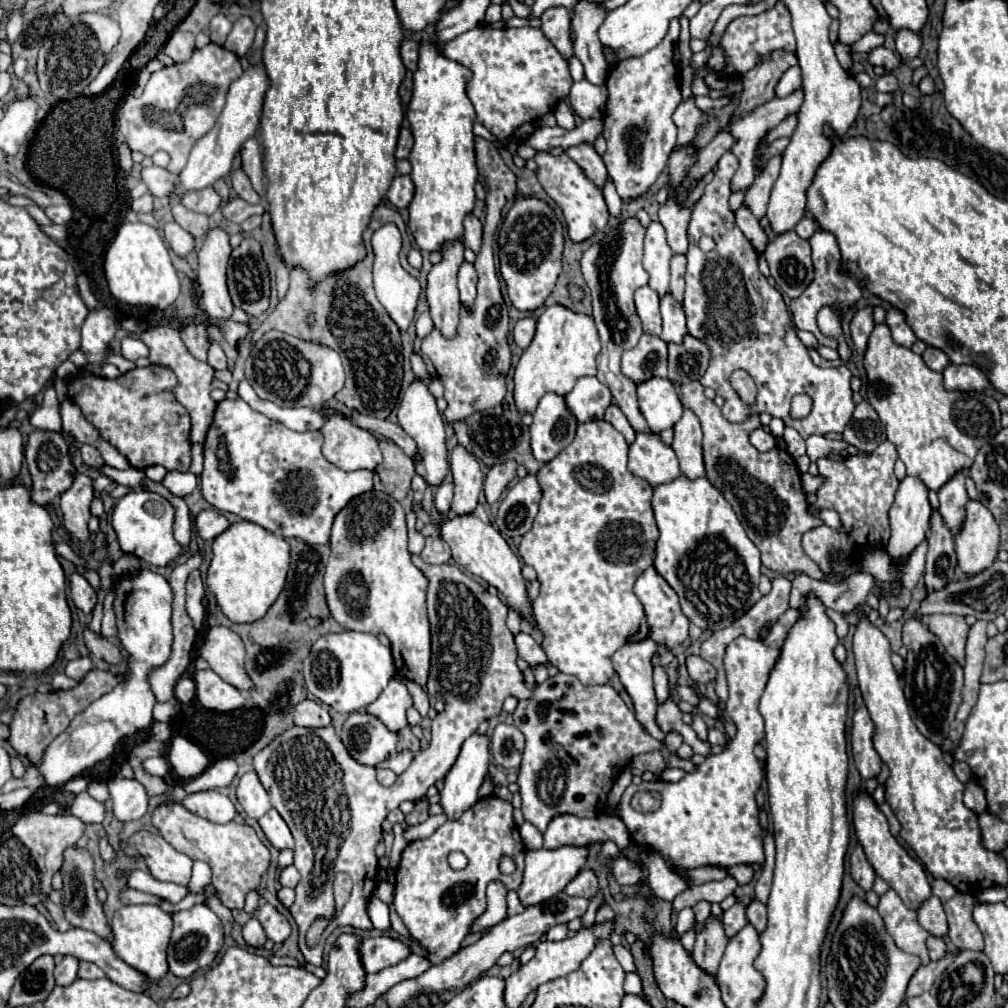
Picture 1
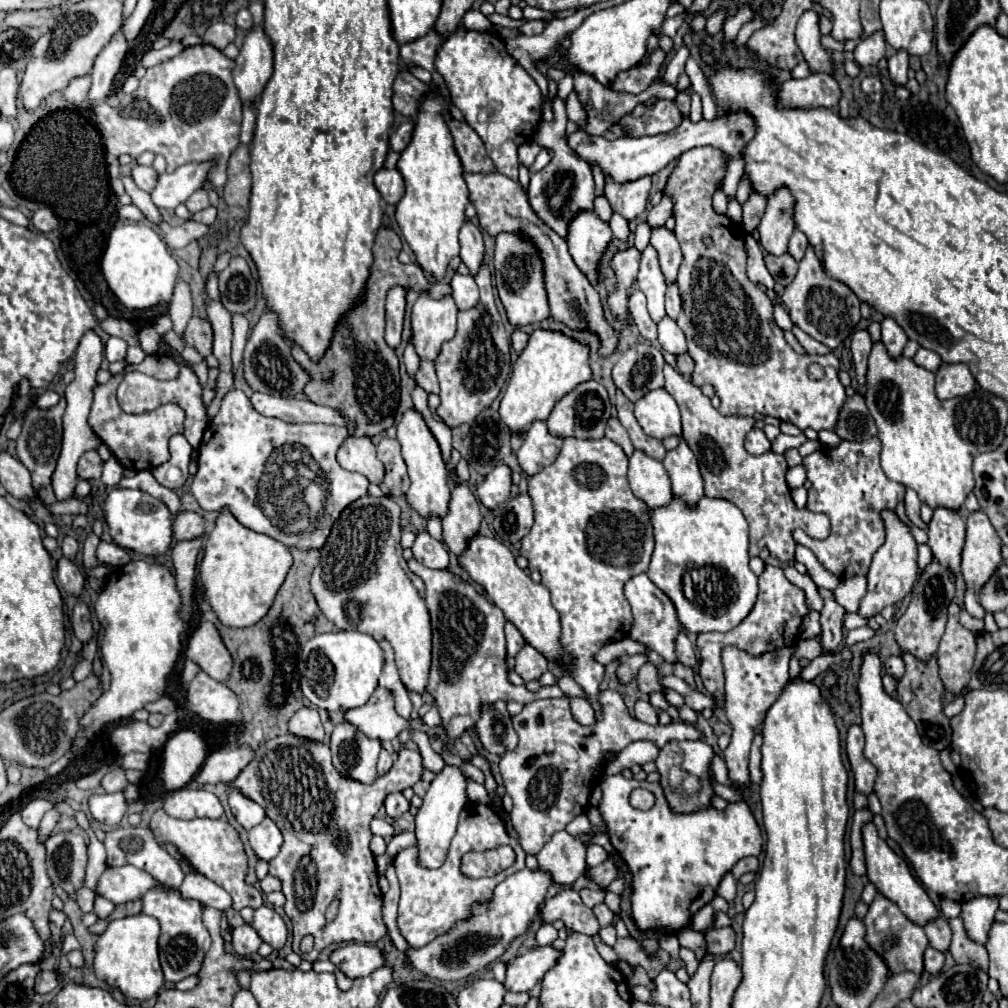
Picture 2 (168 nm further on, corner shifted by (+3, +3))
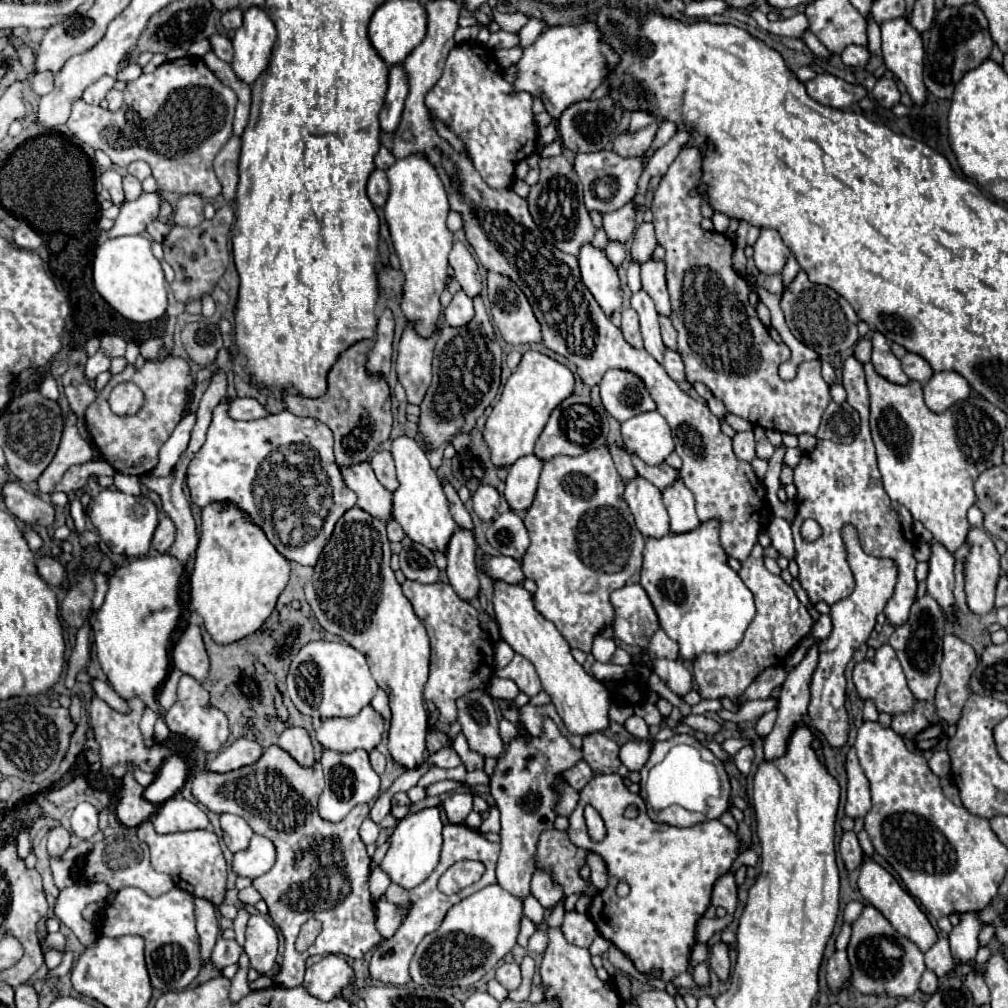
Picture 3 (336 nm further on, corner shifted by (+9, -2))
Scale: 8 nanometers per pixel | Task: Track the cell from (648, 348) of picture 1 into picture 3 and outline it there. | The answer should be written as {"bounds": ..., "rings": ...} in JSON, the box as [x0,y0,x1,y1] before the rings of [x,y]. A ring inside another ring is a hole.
{"bounds":[600,369,656,423],"rings":[[[610,369],[600,381],[600,397],[606,411],[620,423],[656,407],[644,381],[624,369]]]}

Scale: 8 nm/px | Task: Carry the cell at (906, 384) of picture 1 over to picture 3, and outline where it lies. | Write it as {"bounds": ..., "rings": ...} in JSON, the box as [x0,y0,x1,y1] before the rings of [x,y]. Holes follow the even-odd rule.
{"bounds":[864,363,1006,553],"rings":[[[866,363],[864,371],[870,391],[872,441],[876,447],[878,469],[882,473],[884,489],[892,501],[902,503],[914,519],[922,521],[924,527],[932,531],[936,541],[940,541],[942,545],[946,545],[946,549],[954,553],[964,545],[966,533],[970,529],[966,511],[976,503],[972,485],[978,473],[982,473],[982,469],[1002,463],[1002,433],[1006,431],[1006,413],[982,397],[968,397],[964,401],[958,401],[954,409],[934,413],[926,407],[922,399],[922,385],[918,381],[910,381],[906,385],[890,383],[874,371],[872,363]]]}

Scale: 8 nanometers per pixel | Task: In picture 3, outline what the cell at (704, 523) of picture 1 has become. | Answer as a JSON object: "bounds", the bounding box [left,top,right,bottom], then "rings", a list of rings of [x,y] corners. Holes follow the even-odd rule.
{"bounds":[640,519,754,659],"rings":[[[708,519],[702,521],[696,529],[686,533],[670,533],[660,539],[648,537],[644,549],[644,563],[642,563],[642,577],[640,585],[648,593],[658,619],[660,627],[680,645],[680,659],[694,659],[698,653],[714,651],[726,653],[734,649],[740,641],[744,631],[748,629],[750,621],[754,619],[754,597],[750,589],[744,585],[740,575],[728,565],[730,555],[724,551],[720,543],[720,521]]]}

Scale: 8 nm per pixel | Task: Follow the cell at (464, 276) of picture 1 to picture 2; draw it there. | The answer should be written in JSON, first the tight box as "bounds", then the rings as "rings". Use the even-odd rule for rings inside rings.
{"bounds":[452,274,480,310],"rings":[[[454,274],[452,278],[452,298],[458,306],[458,310],[468,310],[468,308],[474,308],[480,300],[478,296],[478,286],[474,282],[474,278],[468,274],[468,276],[462,276],[462,274]]]}

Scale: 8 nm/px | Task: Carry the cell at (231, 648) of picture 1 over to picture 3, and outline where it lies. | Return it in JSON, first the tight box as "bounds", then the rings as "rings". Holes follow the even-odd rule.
{"bounds":[172,625,210,683],"rings":[[[188,625],[182,633],[180,641],[176,643],[172,651],[174,667],[184,671],[186,675],[192,675],[196,681],[204,683],[208,679],[210,671],[210,659],[202,641],[202,633],[198,625]]]}

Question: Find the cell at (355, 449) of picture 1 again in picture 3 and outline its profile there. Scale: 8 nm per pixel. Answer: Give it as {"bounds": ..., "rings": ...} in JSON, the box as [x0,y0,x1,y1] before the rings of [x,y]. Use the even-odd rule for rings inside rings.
{"bounds":[342,461,392,521],"rings":[[[368,461],[342,467],[344,483],[358,495],[358,507],[370,515],[388,521],[392,509],[392,493],[382,487],[376,479],[374,469]]]}

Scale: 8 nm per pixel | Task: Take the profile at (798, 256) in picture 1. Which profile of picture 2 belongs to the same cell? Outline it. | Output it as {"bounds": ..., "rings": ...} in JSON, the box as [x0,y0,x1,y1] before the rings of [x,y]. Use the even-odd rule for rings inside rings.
{"bounds":[766,254,798,286],"rings":[[[782,254],[782,256],[766,256],[766,268],[768,272],[772,274],[772,278],[782,284],[782,286],[788,286],[794,276],[796,276],[796,270],[798,270],[798,262],[790,256],[790,254]]]}

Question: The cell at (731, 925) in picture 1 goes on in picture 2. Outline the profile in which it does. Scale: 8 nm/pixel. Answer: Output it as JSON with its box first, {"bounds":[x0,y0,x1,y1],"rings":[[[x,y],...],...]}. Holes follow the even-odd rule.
{"bounds":[706,926,734,956],"rings":[[[728,926],[728,928],[716,928],[716,930],[710,930],[706,934],[706,948],[708,948],[708,954],[712,956],[726,956],[728,952],[734,950],[734,930]]]}

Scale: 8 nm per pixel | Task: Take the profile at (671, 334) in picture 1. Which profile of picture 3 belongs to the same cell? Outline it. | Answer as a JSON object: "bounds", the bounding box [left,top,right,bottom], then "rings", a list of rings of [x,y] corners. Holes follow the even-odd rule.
{"bounds":[662,347,684,381],"rings":[[[666,347],[666,353],[664,353],[664,361],[662,361],[666,373],[674,379],[674,381],[682,381],[684,379],[684,363],[682,363],[682,357],[678,351],[672,351]]]}

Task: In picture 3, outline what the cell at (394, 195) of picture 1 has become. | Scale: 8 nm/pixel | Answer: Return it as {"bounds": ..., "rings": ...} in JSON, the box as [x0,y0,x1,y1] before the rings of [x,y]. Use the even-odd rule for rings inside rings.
{"bounds":[368,169,388,207],"rings":[[[374,169],[372,175],[368,177],[368,197],[376,207],[384,207],[386,199],[388,199],[388,179],[386,173],[380,169]]]}

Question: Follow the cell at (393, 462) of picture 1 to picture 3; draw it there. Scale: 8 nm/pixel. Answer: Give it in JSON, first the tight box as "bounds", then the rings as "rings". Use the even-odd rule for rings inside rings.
{"bounds":[370,451,398,491],"rings":[[[378,451],[372,459],[370,465],[378,477],[378,481],[388,489],[388,491],[396,491],[398,489],[398,479],[396,479],[396,467],[394,467],[394,459],[388,451]]]}

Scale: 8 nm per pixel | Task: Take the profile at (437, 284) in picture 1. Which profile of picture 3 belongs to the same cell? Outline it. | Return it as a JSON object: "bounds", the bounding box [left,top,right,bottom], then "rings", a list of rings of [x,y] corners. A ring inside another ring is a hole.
{"bounds":[396,313,444,405],"rings":[[[440,313],[436,321],[436,331],[428,337],[418,335],[416,325],[408,323],[402,339],[398,343],[398,357],[396,357],[396,371],[398,379],[406,389],[408,403],[420,405],[430,381],[432,381],[432,355],[434,355],[434,345],[440,335],[444,323],[444,313]]]}

